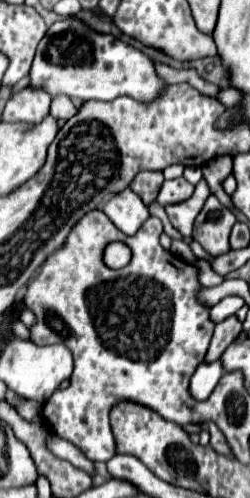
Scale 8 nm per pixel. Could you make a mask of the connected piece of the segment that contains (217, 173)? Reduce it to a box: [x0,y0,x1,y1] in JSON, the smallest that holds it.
[203,156,233,208]

